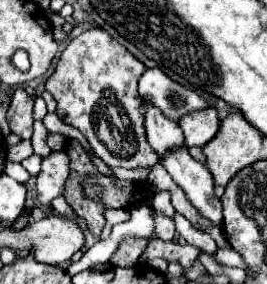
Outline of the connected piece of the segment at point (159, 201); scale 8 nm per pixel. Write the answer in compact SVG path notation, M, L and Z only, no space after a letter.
M157 192L155 194L155 198L153 198L153 206L159 210L159 212L165 212L167 216L175 216L175 210L173 210L173 206L171 206L171 202L169 202L169 196L165 194L165 192Z

